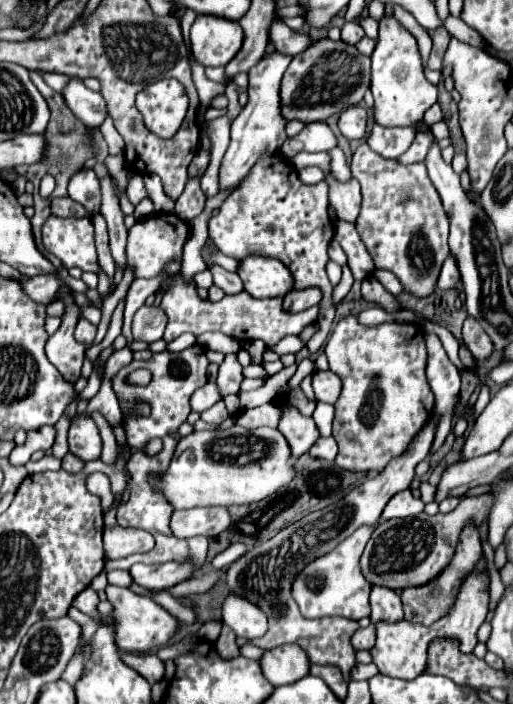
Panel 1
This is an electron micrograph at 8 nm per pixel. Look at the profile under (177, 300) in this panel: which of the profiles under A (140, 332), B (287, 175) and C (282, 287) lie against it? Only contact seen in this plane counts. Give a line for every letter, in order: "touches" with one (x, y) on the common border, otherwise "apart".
A: touches (167, 319)
B: touches (318, 313)
C: touches (262, 297)

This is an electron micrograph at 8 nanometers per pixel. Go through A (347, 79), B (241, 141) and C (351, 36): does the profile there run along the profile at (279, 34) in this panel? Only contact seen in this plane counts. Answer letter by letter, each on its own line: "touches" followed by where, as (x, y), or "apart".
A: touches (305, 50)
B: touches (283, 53)
C: apart

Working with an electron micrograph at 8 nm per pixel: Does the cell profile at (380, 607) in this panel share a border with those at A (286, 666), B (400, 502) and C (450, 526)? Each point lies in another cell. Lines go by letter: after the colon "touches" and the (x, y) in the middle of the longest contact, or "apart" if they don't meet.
A: apart
B: apart
C: touches (386, 587)

